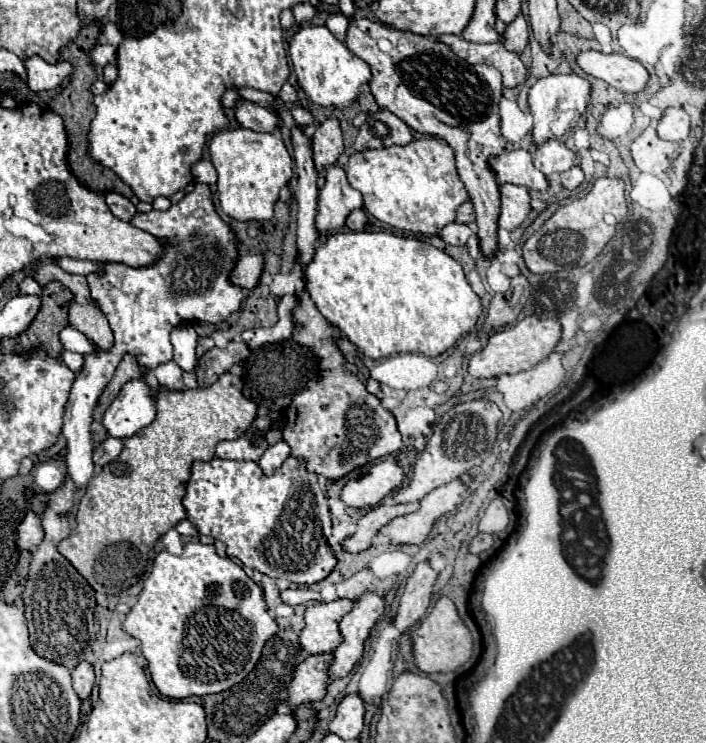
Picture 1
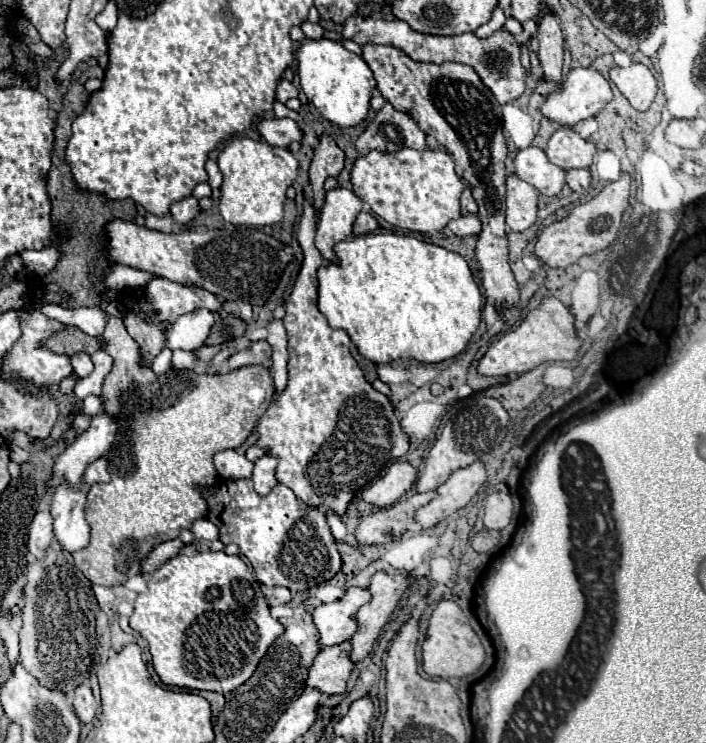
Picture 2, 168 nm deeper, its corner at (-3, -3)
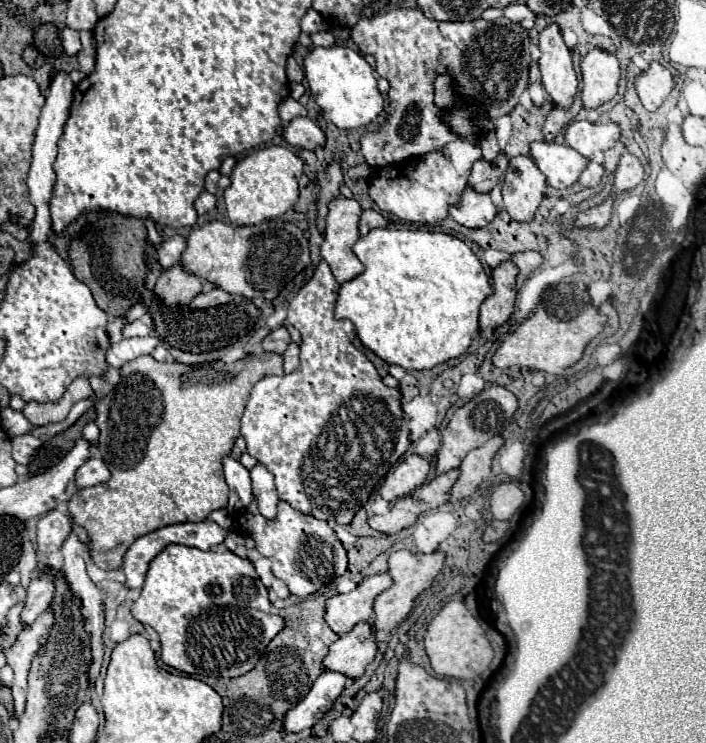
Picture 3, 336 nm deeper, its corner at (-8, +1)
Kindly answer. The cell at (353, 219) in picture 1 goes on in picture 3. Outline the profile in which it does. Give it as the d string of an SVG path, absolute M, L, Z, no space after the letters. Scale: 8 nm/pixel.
M373 209L363 211L361 223L359 223L361 235L367 235L371 229L379 229L379 227L387 227L387 219L379 211L373 211Z

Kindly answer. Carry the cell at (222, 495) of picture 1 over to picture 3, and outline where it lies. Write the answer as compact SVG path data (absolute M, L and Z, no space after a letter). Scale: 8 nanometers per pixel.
M279 501L277 505L277 519L267 521L261 517L257 505L253 503L245 513L237 515L235 521L239 523L239 529L243 533L253 535L257 543L257 551L271 559L273 563L273 573L277 579L285 581L289 591L299 597L307 597L327 583L331 583L335 577L341 577L347 569L347 553L337 539L335 531L327 525L327 521L319 521L315 517L303 515L291 505Z

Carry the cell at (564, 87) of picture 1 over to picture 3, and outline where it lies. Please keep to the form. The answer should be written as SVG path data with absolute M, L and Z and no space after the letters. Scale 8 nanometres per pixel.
M597 47L591 49L581 59L581 71L583 71L581 97L587 109L595 109L617 95L621 71L619 71L619 61L613 53L607 53Z

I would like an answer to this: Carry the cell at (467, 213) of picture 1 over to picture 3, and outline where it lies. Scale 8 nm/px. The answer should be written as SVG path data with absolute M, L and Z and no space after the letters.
M499 153L495 157L495 161L485 161L485 159L477 159L473 163L471 175L469 175L469 185L473 189L479 189L481 193L489 193L505 175L509 161L505 157L505 153Z

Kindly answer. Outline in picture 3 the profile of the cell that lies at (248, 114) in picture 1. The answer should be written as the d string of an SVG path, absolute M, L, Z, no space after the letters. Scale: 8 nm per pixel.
M297 117L293 119L285 131L283 137L289 145L301 147L301 149L309 149L313 151L319 145L325 145L325 133L319 125L315 125L309 117Z

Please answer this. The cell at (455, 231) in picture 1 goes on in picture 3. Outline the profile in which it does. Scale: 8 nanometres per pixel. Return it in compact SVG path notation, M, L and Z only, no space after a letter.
M465 187L461 193L461 199L449 207L449 215L465 225L465 227L483 227L493 221L497 215L497 207L491 201L489 193L479 193L471 187Z

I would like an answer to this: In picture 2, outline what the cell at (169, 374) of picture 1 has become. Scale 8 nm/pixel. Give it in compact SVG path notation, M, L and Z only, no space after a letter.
M164 347L162 351L160 351L160 355L152 361L152 371L156 373L156 375L164 375L164 373L168 373L172 369L172 351L168 349L168 347Z

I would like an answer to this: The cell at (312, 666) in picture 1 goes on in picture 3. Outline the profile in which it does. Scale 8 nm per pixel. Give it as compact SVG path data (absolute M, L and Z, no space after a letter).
M369 621L355 625L351 633L345 633L329 647L323 665L331 671L339 671L351 679L365 673L365 667L373 661L377 653L377 639Z

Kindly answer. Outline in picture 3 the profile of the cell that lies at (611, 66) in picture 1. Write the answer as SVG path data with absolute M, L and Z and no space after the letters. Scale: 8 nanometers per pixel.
M653 61L651 67L635 79L635 87L637 87L643 107L647 111L655 111L661 107L661 103L673 91L675 77L671 75L671 71L665 65Z

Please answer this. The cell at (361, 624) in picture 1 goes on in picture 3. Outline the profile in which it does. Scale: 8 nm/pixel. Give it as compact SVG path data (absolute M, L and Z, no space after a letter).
M399 549L395 553L391 553L389 557L389 575L393 577L393 587L383 591L377 599L375 599L375 619L371 621L375 631L391 631L395 629L405 617L407 613L411 611L413 607L413 601L417 599L419 593L423 593L431 581L437 577L437 573L441 571L443 567L443 561L445 561L445 555L439 553L439 551L433 551L433 553L413 553L409 549Z

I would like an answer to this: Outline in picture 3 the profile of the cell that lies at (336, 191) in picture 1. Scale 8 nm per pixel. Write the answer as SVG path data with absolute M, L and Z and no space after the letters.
M339 197L339 199L331 201L331 205L329 205L327 231L325 231L325 239L323 239L323 245L321 245L321 257L331 267L331 273L333 273L333 277L335 277L335 281L339 285L343 285L343 283L347 283L347 281L351 281L351 279L355 279L357 275L363 273L363 263L351 251L351 247L359 239L359 229L357 229L359 217L361 217L361 207L359 207L359 203L355 199Z

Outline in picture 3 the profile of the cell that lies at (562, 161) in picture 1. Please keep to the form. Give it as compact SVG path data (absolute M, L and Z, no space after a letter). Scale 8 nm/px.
M573 121L565 131L565 141L585 157L591 157L597 151L611 149L619 139L617 123L589 123Z

